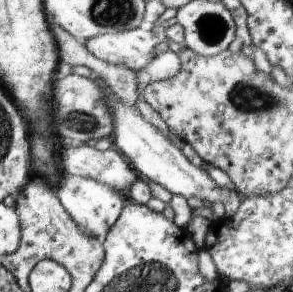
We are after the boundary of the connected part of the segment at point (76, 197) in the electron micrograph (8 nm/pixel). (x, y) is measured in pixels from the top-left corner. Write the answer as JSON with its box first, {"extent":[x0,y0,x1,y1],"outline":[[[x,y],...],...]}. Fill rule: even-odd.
{"extent":[54,174,126,240],"outline":[[[71,174],[64,175],[54,188],[59,201],[79,226],[79,229],[100,240],[103,240],[109,233],[126,202],[126,197],[123,194],[111,189],[107,184]]]}

